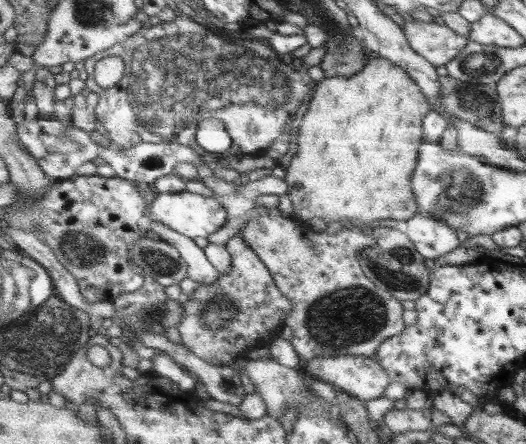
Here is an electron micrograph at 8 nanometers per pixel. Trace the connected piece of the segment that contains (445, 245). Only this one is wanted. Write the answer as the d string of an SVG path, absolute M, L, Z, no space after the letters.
M417 213L402 224L405 235L414 243L417 253L426 260L434 260L463 245L452 230L441 219L430 214Z

